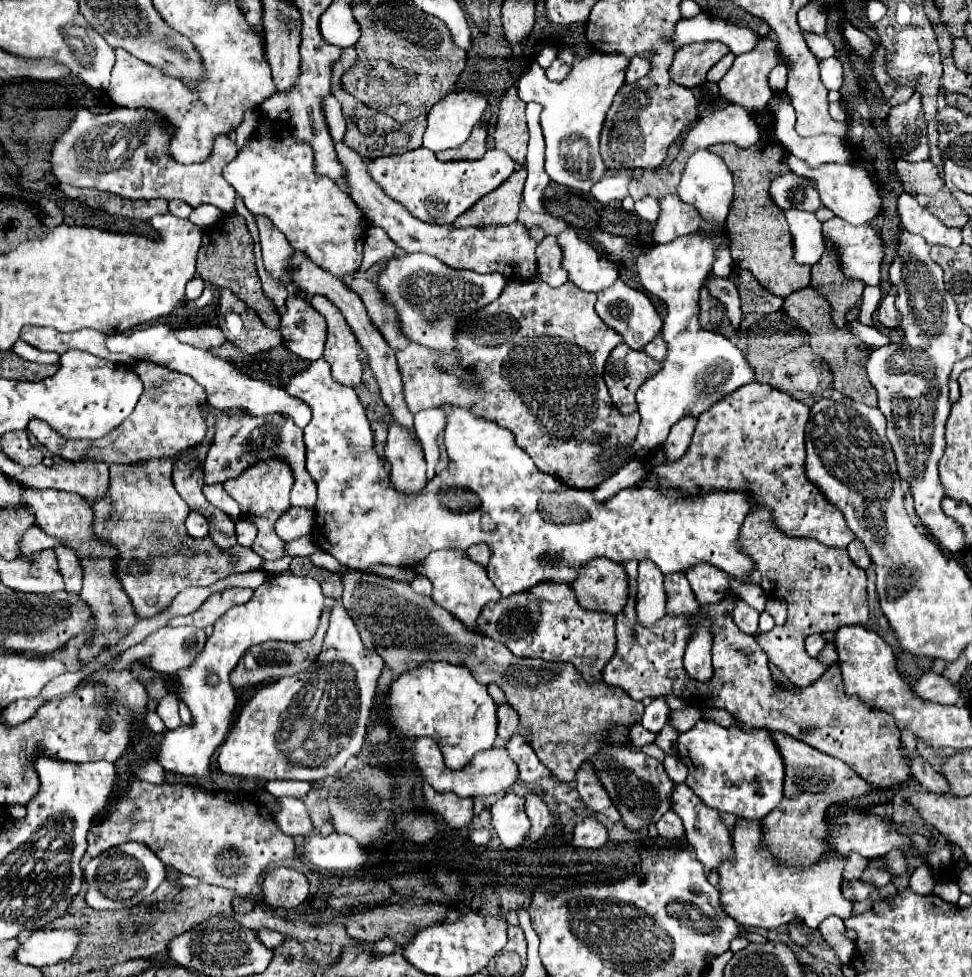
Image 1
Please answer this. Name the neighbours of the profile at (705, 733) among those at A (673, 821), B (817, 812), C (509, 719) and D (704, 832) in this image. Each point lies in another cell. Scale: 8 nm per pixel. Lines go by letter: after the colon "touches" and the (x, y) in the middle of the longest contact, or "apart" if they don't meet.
A: apart
B: touches (784, 772)
C: apart
D: touches (700, 797)

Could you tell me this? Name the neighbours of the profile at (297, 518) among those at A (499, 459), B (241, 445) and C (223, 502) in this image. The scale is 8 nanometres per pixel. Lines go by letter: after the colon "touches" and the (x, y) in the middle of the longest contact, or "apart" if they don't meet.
A: touches (315, 520)
B: touches (302, 506)
C: apart

